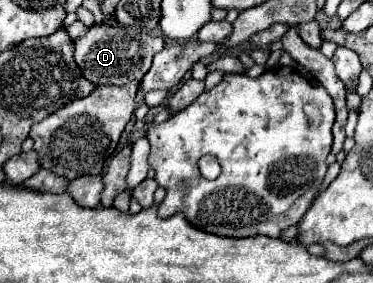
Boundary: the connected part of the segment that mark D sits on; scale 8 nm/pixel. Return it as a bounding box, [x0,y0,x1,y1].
[74,24,164,86]

